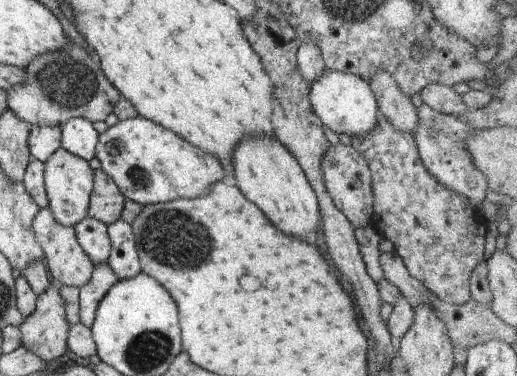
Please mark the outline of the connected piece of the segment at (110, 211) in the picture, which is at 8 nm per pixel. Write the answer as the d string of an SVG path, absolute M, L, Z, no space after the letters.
M102 169L94 171L94 188L89 198L88 216L107 226L121 218L126 198Z

